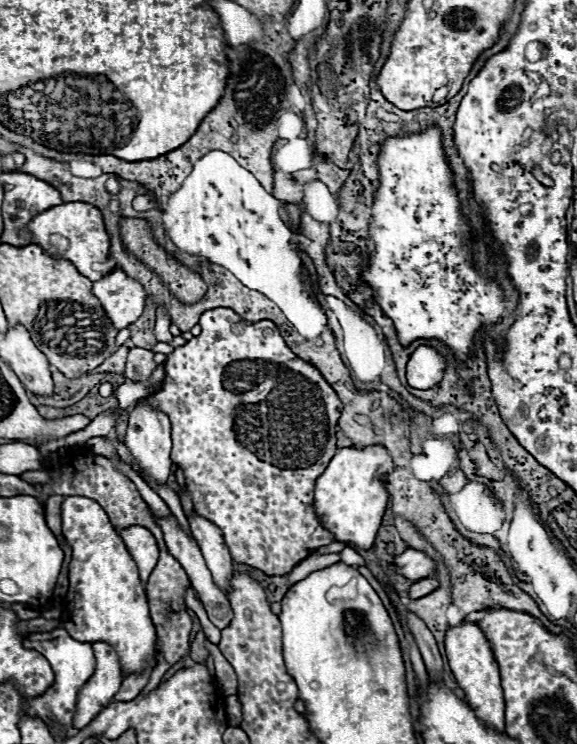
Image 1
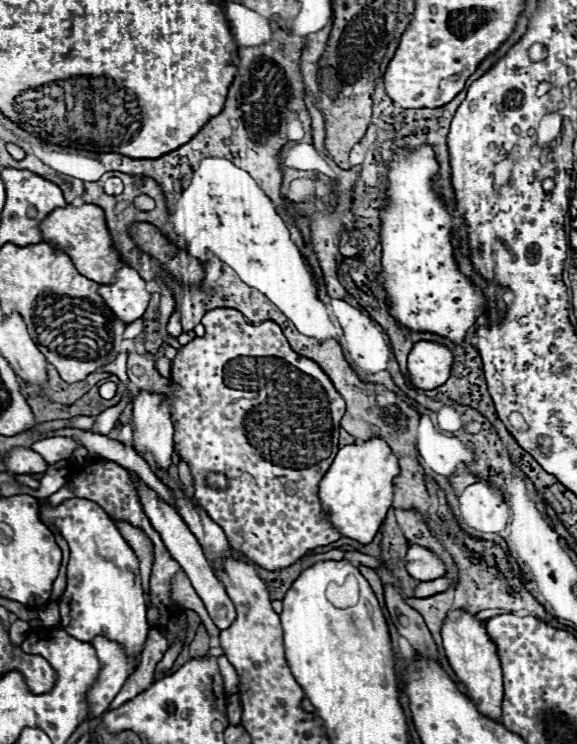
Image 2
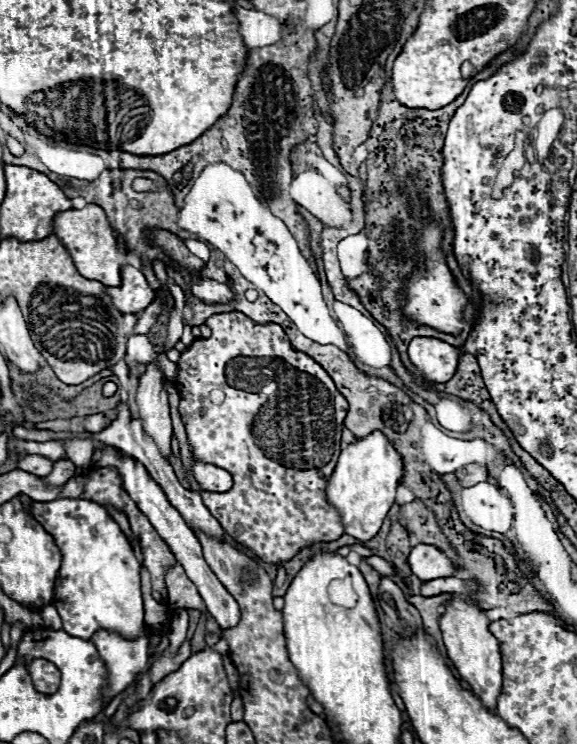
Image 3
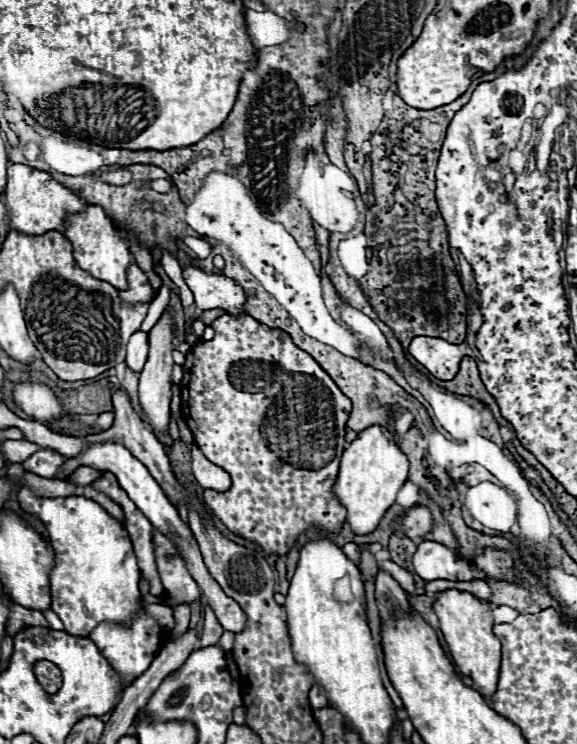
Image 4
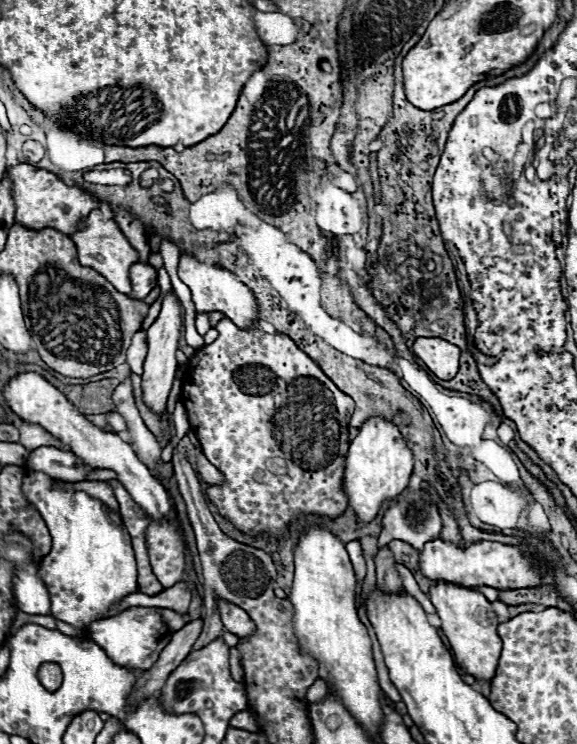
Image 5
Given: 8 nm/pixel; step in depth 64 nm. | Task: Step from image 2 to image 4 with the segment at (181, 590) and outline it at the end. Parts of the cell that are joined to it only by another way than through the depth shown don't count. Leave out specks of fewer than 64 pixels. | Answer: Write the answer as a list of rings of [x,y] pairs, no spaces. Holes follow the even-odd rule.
[[[154,532],[156,540],[156,562],[158,562],[158,572],[162,578],[162,584],[166,592],[172,598],[172,604],[192,604],[200,600],[200,590],[192,576],[188,576],[188,570],[184,568],[184,560],[180,560],[174,544],[168,540],[168,536]]]

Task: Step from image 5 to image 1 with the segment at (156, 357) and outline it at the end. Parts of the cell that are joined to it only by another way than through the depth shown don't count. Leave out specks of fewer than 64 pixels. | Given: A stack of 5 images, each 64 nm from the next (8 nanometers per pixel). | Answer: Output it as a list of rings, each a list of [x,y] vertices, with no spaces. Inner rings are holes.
[[[140,400],[134,410],[130,412],[130,420],[128,420],[128,432],[126,432],[126,440],[124,440],[130,456],[134,458],[134,464],[138,466],[140,476],[146,480],[146,476],[150,476],[156,484],[166,484],[168,476],[170,476],[170,448],[172,448],[172,440],[170,440],[170,420],[166,414],[152,410],[150,406],[146,406],[146,400]]]

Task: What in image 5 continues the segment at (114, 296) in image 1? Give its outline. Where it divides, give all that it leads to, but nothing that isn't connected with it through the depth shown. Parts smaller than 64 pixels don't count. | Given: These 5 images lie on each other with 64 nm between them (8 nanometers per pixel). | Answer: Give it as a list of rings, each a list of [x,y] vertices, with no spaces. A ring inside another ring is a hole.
[[[136,262],[130,268],[130,282],[132,282],[132,300],[144,300],[152,288],[156,288],[156,270],[150,264]]]

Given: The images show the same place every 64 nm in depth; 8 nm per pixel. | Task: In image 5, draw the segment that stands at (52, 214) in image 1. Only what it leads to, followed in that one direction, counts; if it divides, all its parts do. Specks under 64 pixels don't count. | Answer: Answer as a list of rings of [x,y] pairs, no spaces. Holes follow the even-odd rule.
[[[100,208],[92,210],[86,218],[84,218],[84,226],[70,234],[70,238],[76,244],[78,250],[78,260],[82,266],[94,268],[98,270],[100,276],[104,276],[110,284],[114,284],[114,288],[122,294],[128,294],[130,288],[130,280],[128,280],[128,270],[132,264],[138,262],[138,252],[130,246],[130,242],[124,238],[124,234],[120,232],[118,224],[114,220],[106,220],[100,212]]]

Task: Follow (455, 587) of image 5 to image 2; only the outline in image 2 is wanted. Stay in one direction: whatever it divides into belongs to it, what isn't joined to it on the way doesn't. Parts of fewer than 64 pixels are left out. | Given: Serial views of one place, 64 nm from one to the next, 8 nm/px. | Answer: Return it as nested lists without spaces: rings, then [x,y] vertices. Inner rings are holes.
[[[462,614],[458,620],[444,620],[442,638],[446,658],[456,672],[458,680],[466,686],[470,700],[476,704],[478,712],[488,716],[490,720],[500,722],[502,716],[502,668],[496,654],[496,644],[488,638],[484,622],[476,620],[472,614]]]

